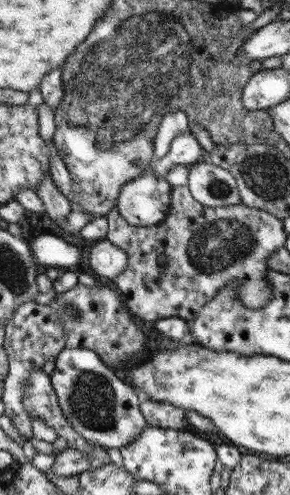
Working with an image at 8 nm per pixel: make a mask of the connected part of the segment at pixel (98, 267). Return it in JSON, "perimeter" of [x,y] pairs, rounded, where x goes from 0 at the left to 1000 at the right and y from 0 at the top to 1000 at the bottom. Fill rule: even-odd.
{"perimeter":[[[355,481],[310,497],[300,529],[307,529],[324,558],[390,564],[434,541],[438,515],[424,505]]]}

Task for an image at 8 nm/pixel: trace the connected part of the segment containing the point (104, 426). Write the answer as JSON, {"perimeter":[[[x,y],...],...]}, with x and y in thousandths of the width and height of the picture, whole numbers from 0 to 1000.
{"perimeter":[[[221,699],[186,723],[186,749],[166,762],[217,842],[314,901],[410,907],[452,899],[507,861],[479,832],[472,798],[434,766],[369,743],[303,703]]]}

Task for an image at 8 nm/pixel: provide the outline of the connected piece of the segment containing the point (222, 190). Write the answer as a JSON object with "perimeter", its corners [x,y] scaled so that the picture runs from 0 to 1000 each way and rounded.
{"perimeter":[[[690,325],[648,335],[638,374],[655,396],[703,418],[748,420],[828,410],[821,380],[793,347],[728,329]]]}

